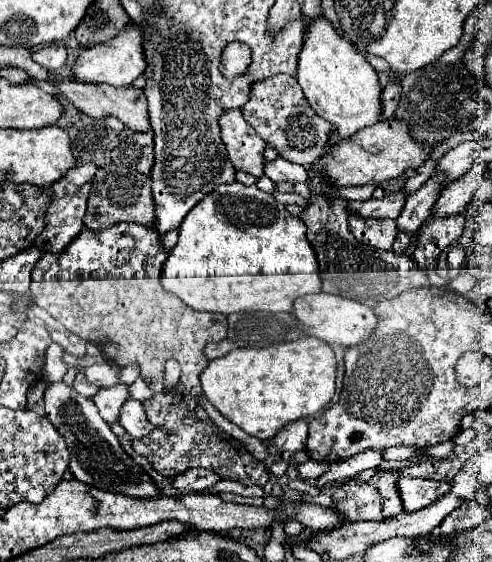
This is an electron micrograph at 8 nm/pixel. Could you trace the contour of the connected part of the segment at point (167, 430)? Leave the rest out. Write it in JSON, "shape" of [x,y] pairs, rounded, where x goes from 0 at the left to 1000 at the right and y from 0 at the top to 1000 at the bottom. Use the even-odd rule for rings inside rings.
{"shape":[[[244,397],[228,400],[228,407],[207,411],[167,407],[154,429],[146,429],[122,454],[98,450],[69,472],[61,521],[73,543],[93,550],[138,589],[154,593],[175,607],[203,610],[199,617],[207,621],[207,628],[215,628],[224,642],[232,642],[244,653],[280,646],[289,657],[289,671],[313,674],[305,689],[317,696],[317,703],[309,714],[293,717],[301,746],[313,756],[313,767],[301,778],[272,781],[272,799],[285,810],[293,810],[317,831],[317,838],[325,838],[337,849],[354,849],[378,842],[390,831],[419,831],[435,835],[451,852],[476,852],[492,863],[541,863],[549,842],[537,820],[524,820],[512,806],[500,802],[500,795],[488,785],[472,781],[451,763],[443,763],[407,721],[394,721],[390,728],[390,717],[398,717],[394,706],[411,699],[407,664],[423,649],[419,635],[411,632],[411,621],[419,610],[459,603],[459,560],[394,553],[382,543],[374,543],[362,528],[333,521],[321,500],[333,457],[341,457],[341,447],[325,436],[325,418],[309,415],[305,404]],[[337,639],[358,639],[362,646],[370,646],[366,685],[354,696],[333,696],[329,685]]]}

